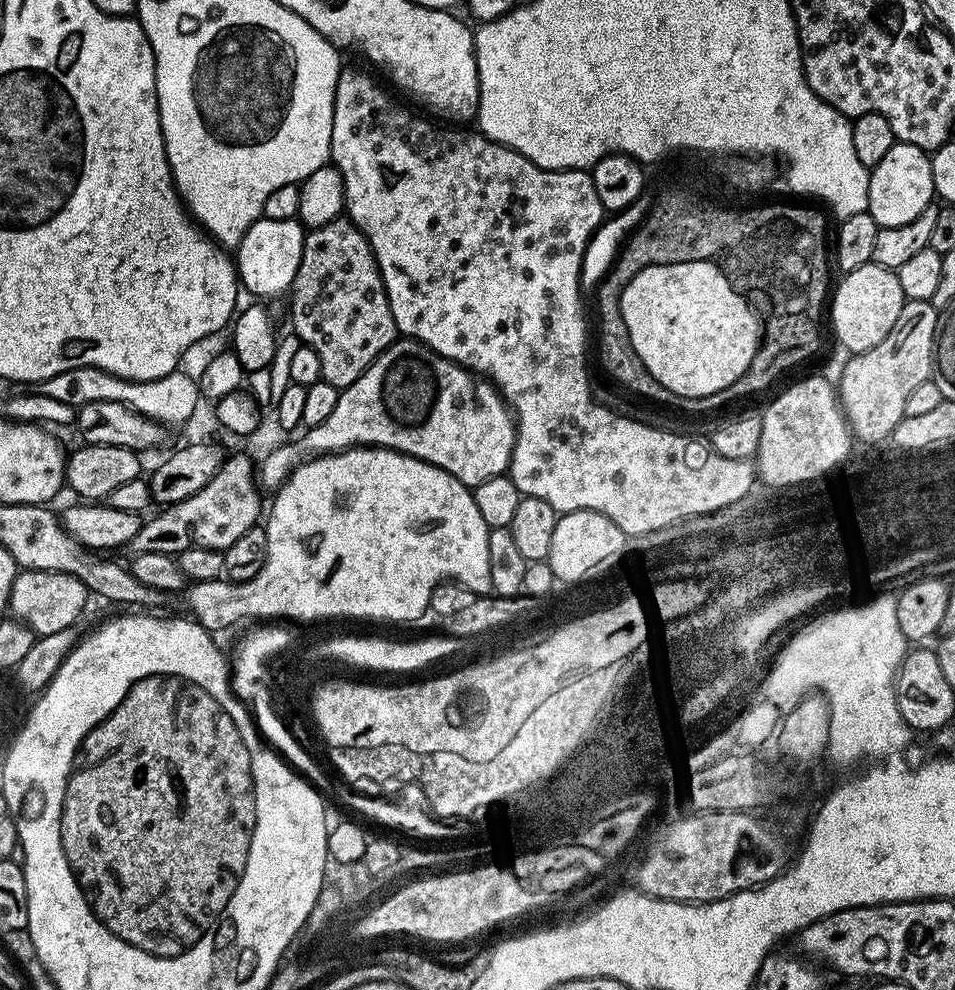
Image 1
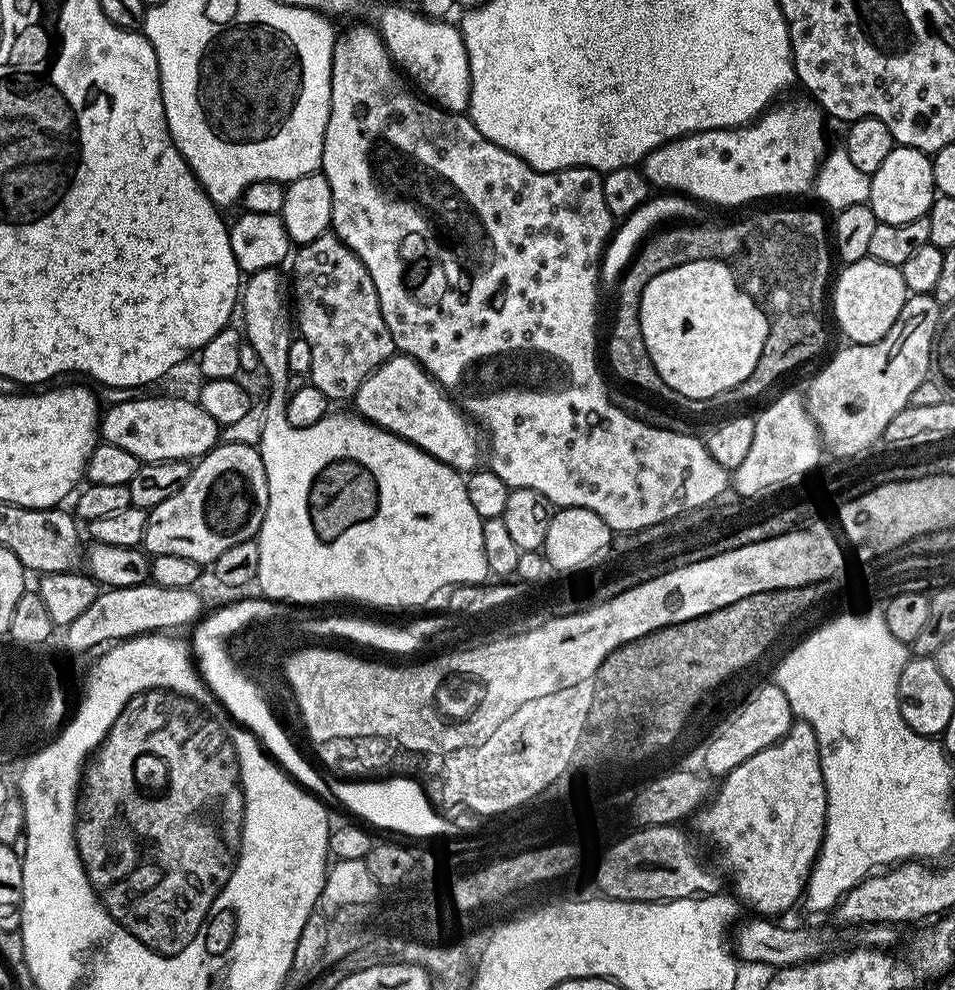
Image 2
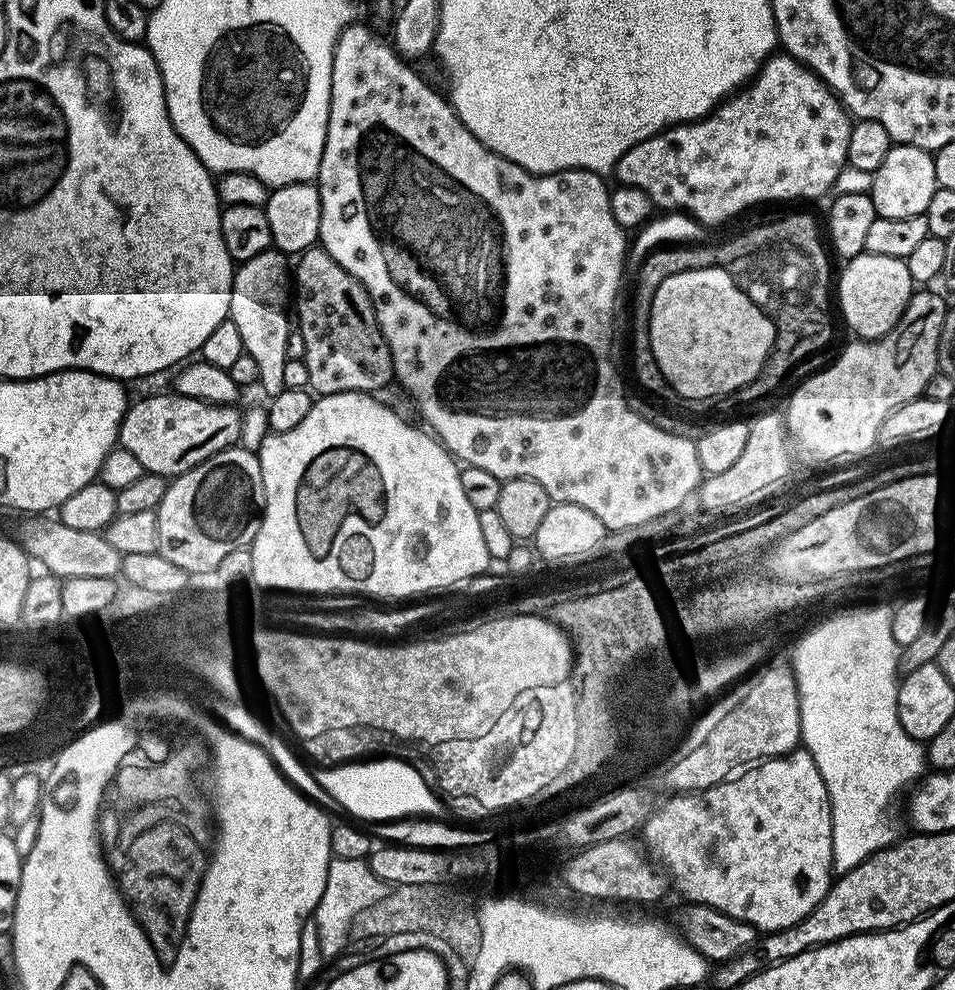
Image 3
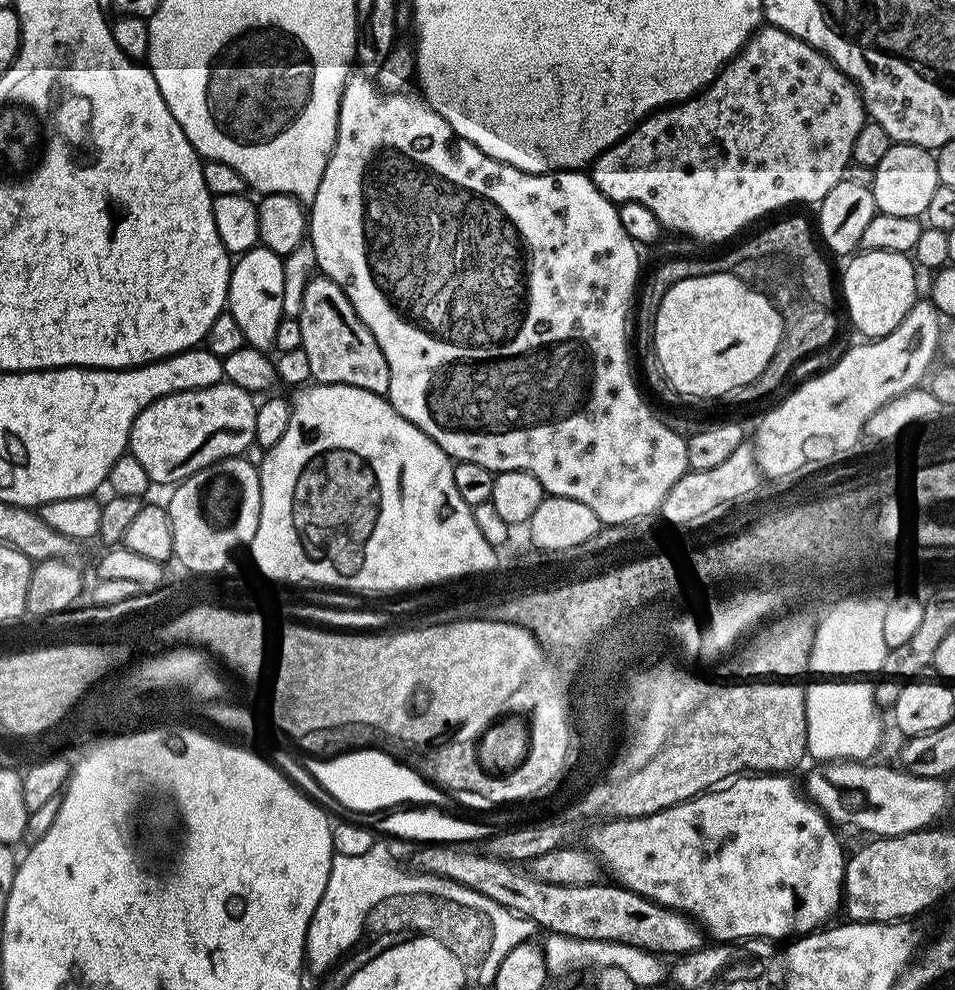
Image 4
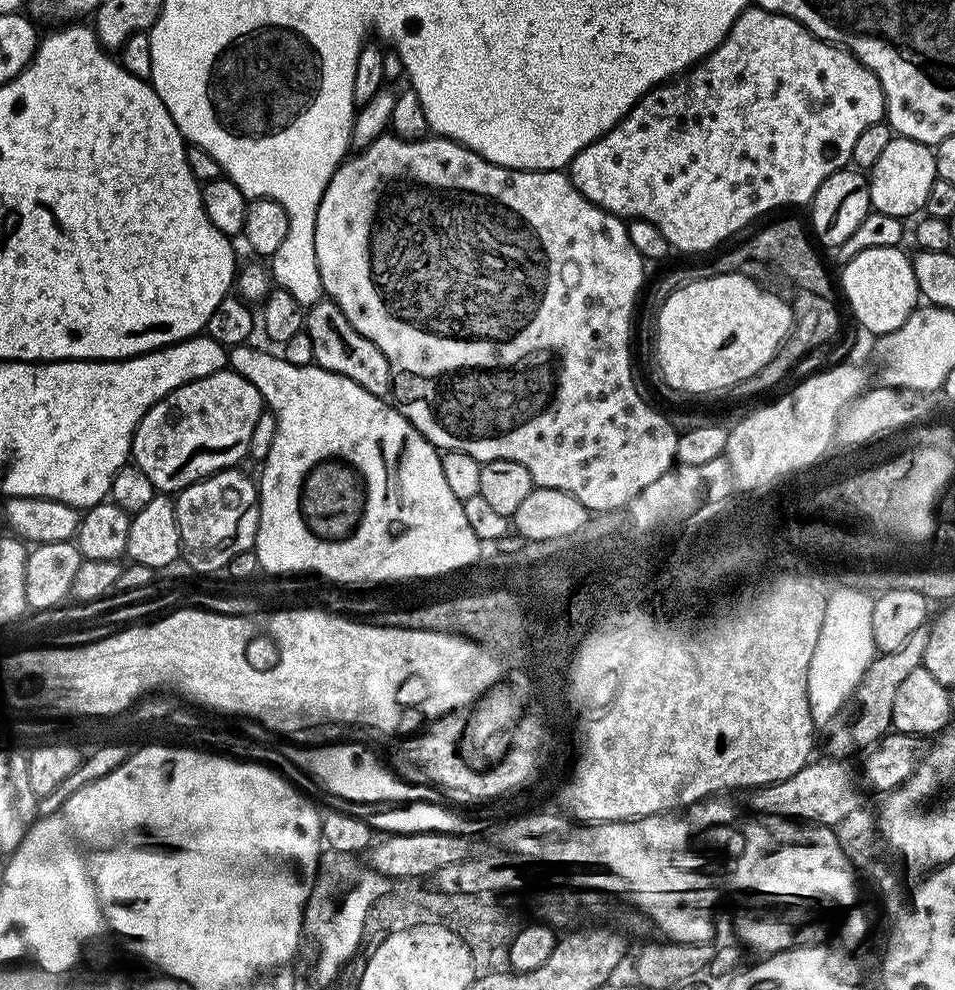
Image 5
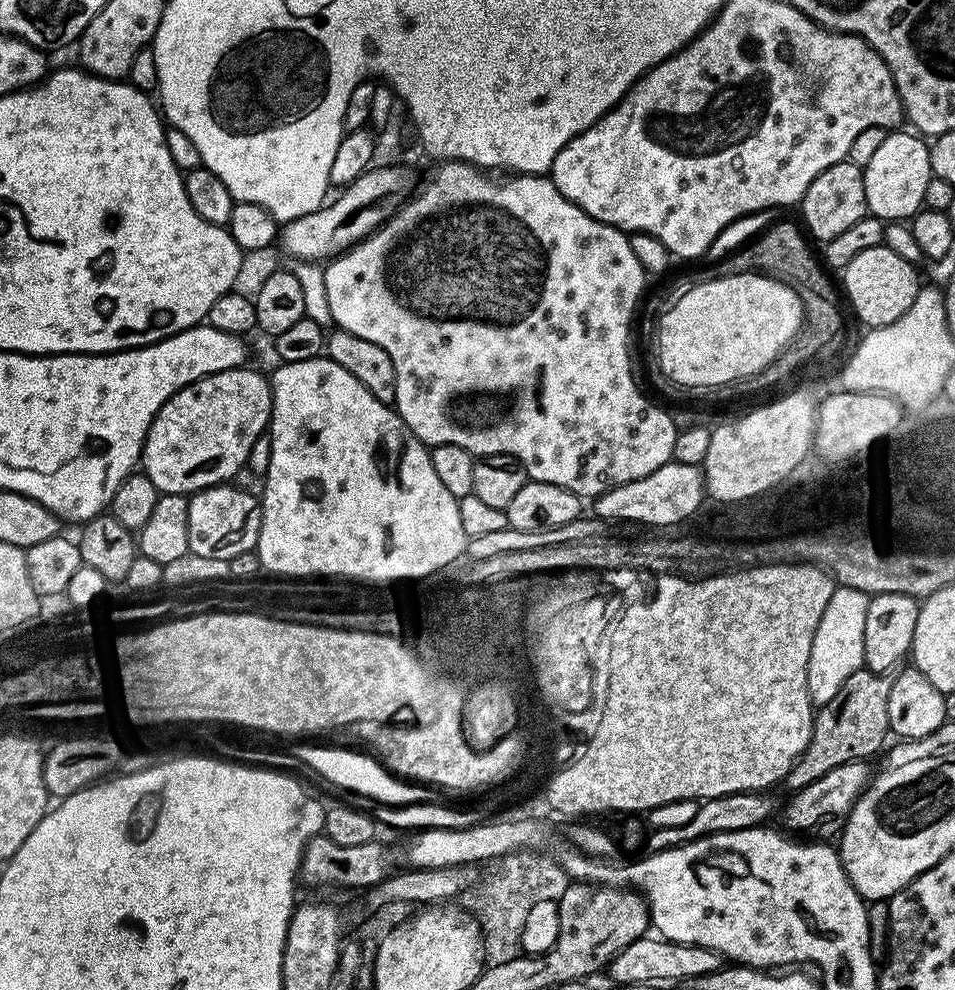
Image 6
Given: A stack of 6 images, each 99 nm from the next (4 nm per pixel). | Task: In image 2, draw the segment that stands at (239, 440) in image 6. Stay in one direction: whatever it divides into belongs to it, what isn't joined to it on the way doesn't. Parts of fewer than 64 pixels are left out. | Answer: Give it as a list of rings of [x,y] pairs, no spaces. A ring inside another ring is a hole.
[[[159,394],[160,396],[144,396],[133,400],[121,399],[120,404],[116,404],[112,409],[103,413],[100,421],[99,435],[107,443],[114,446],[122,446],[122,450],[130,450],[134,458],[138,458],[145,464],[154,462],[170,462],[171,460],[195,461],[197,458],[205,456],[210,449],[216,447],[221,439],[220,432],[222,426],[195,399],[181,398],[176,394]]]

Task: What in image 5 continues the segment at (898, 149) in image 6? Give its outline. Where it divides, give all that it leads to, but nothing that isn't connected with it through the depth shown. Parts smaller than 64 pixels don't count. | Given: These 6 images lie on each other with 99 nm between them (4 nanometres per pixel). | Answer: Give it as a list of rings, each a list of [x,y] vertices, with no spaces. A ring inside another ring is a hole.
[[[896,136],[870,170],[868,176],[870,202],[873,209],[882,214],[901,218],[909,218],[908,216],[912,215],[915,217],[923,209],[926,194],[930,194],[930,186],[934,186],[936,179],[938,177],[933,149],[927,144],[919,144],[904,136]]]

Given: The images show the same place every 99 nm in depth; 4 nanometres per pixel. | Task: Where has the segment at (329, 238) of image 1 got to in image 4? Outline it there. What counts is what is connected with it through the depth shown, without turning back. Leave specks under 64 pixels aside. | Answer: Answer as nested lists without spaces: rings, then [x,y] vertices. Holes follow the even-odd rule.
[[[313,275],[304,291],[298,319],[302,330],[300,348],[310,362],[310,374],[315,383],[358,386],[387,397],[390,366],[386,366],[386,354],[382,354],[382,346],[374,342],[374,334],[370,334],[362,318],[358,318],[342,286],[326,275]]]

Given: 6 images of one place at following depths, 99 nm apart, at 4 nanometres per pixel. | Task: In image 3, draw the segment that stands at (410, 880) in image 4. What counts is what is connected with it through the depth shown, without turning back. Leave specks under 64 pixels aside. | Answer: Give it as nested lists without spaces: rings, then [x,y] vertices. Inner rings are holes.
[[[338,859],[328,864],[326,888],[312,917],[318,927],[321,954],[326,960],[336,958],[350,942],[351,922],[354,915],[388,896],[389,885],[373,874],[365,859]]]

